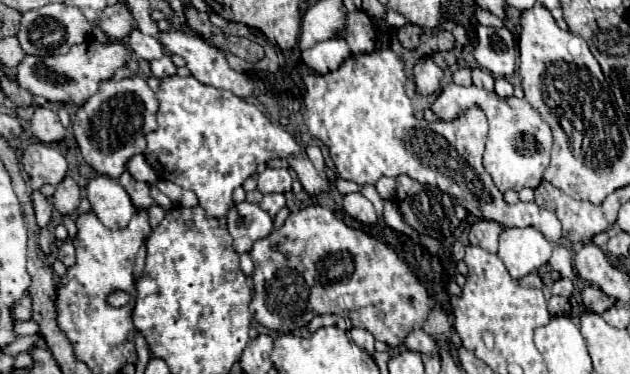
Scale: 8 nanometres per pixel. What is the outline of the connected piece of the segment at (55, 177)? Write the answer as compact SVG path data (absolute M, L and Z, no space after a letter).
M33 143L23 151L21 157L23 169L31 177L33 191L41 189L45 183L59 185L67 173L67 159L45 143Z

